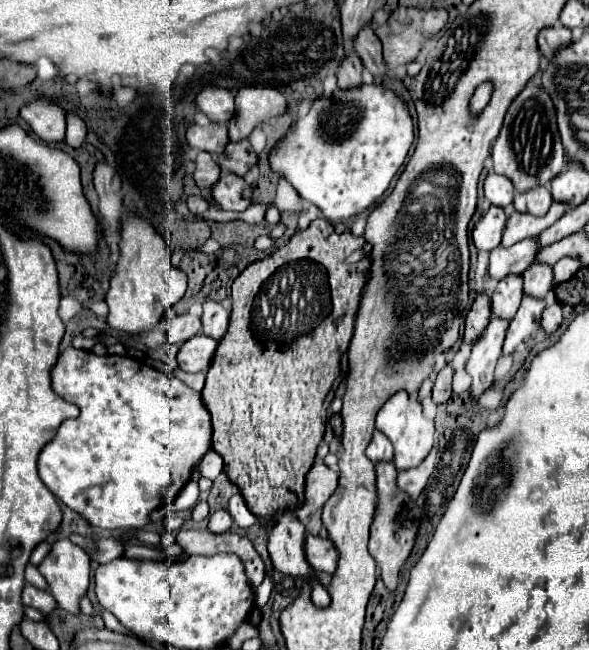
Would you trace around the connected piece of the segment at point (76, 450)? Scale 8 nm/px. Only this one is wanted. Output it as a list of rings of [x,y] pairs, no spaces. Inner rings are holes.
[[[67,347],[59,355],[59,359],[51,371],[51,387],[61,399],[79,405],[81,415],[77,419],[65,419],[61,423],[57,435],[41,449],[39,477],[51,489],[51,493],[55,497],[59,497],[67,507],[71,507],[79,515],[83,515],[91,525],[97,525],[101,529],[139,529],[139,527],[143,527],[149,521],[149,513],[161,505],[161,495],[169,491],[169,499],[175,499],[175,495],[181,491],[181,487],[191,479],[191,473],[193,473],[195,465],[199,463],[199,459],[211,449],[211,415],[209,415],[209,411],[205,411],[199,393],[193,391],[191,387],[187,387],[181,379],[167,375],[159,369],[153,369],[133,357],[127,357],[127,355],[103,355],[101,357],[101,355],[95,355],[93,351]]]

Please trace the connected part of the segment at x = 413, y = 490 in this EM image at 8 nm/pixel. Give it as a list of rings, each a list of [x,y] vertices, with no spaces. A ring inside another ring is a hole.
[[[437,447],[431,451],[431,455],[427,455],[427,459],[419,467],[413,467],[409,471],[401,471],[397,477],[397,487],[401,491],[405,491],[407,495],[411,495],[413,499],[417,499],[435,469],[435,461],[437,461]]]

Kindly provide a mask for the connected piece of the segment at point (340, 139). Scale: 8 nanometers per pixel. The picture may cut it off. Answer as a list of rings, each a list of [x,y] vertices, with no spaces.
[[[363,83],[351,89],[339,89],[333,97],[319,97],[311,103],[307,115],[297,117],[291,129],[275,143],[269,153],[269,167],[287,179],[301,199],[317,205],[329,223],[351,219],[367,211],[389,187],[393,175],[403,165],[413,143],[413,121],[407,101],[393,89],[377,83]]]

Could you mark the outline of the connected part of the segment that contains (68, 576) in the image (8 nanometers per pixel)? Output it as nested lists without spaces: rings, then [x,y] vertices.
[[[59,539],[39,563],[39,571],[47,579],[59,607],[79,613],[79,599],[89,587],[89,555],[69,539]]]

